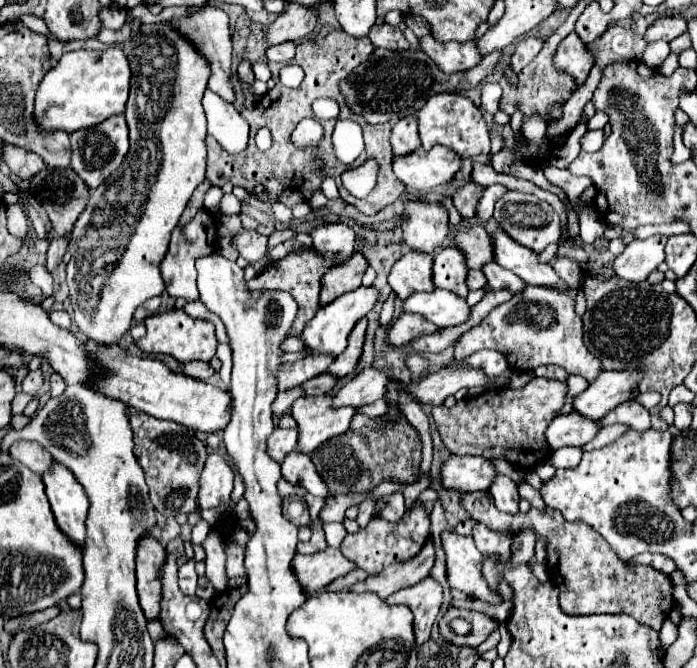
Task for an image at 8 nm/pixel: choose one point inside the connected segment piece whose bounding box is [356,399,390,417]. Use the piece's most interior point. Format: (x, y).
(379, 407)

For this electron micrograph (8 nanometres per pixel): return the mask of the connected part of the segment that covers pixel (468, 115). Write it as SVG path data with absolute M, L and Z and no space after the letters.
M435 94L435 98L429 98L425 106L417 114L419 120L419 138L425 150L429 150L435 144L451 148L461 158L489 154L491 138L489 128L483 120L481 110L463 94Z

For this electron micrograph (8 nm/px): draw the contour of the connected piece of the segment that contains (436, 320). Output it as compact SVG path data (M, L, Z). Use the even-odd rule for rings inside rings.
M439 288L433 292L411 294L403 302L403 310L417 312L439 328L463 324L471 316L471 308L463 298L459 298L457 294L451 294L449 290L439 290Z

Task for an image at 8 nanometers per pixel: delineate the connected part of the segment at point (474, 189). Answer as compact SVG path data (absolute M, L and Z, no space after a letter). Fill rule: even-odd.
M469 182L461 188L457 188L457 192L451 196L451 200L453 200L453 206L457 208L457 212L461 214L461 218L469 220L475 216L481 196L483 196L483 188L479 184Z

